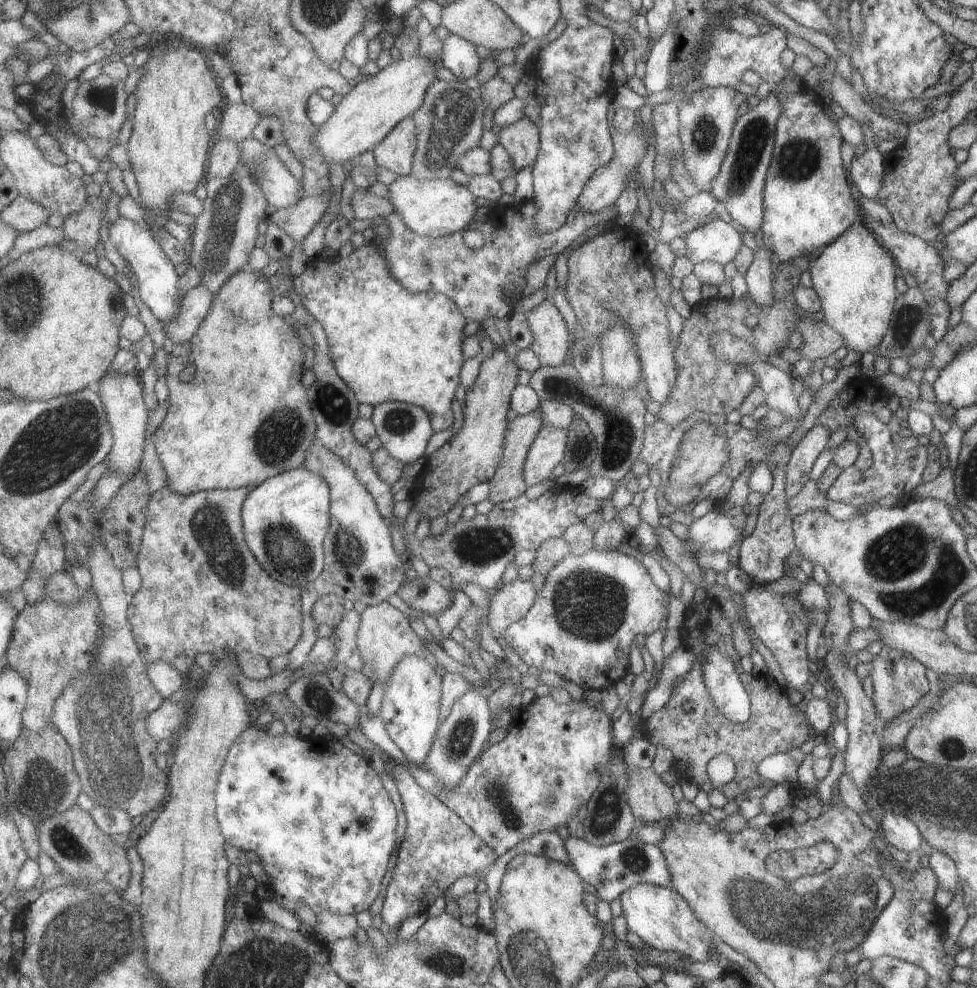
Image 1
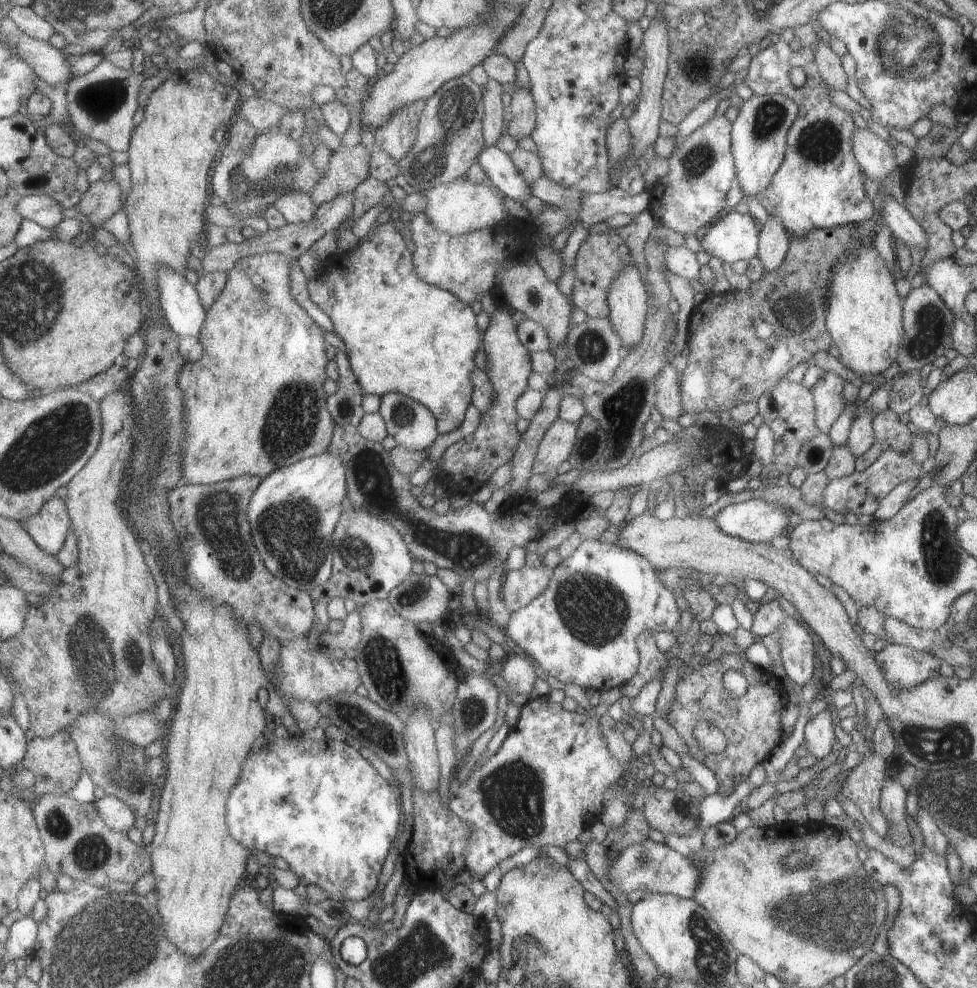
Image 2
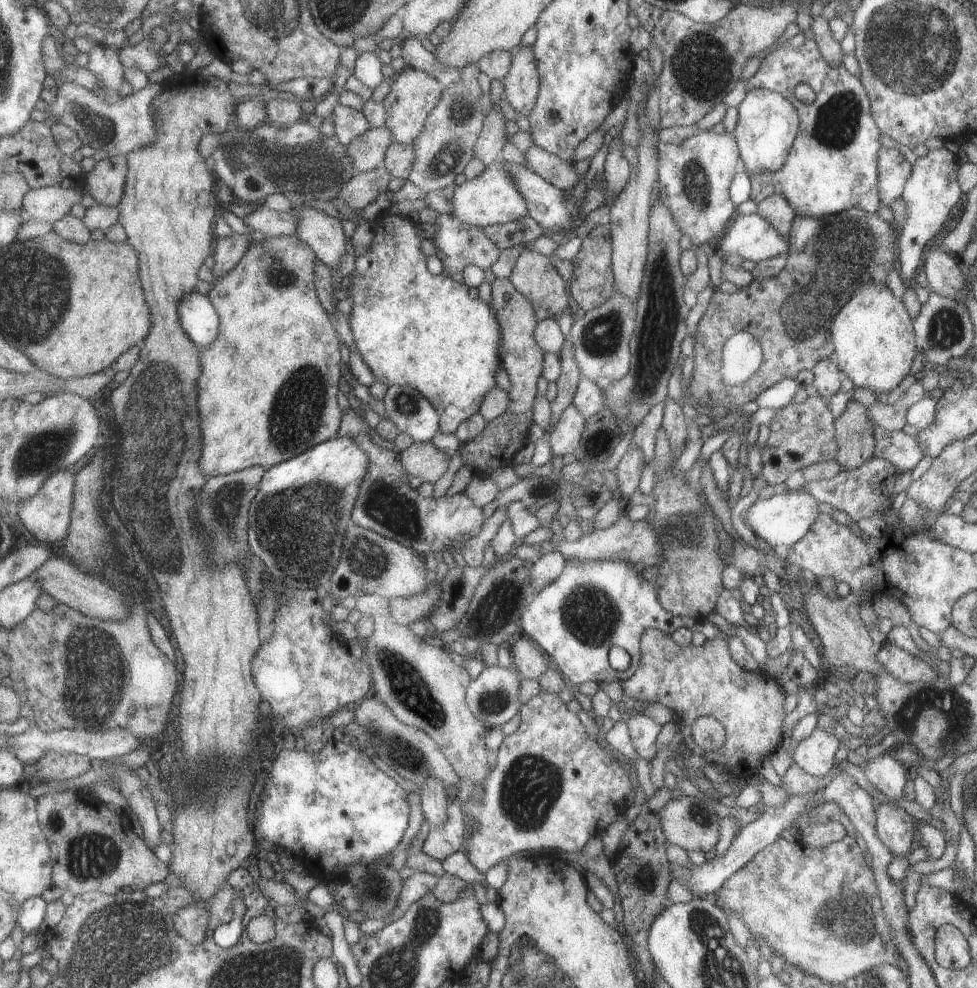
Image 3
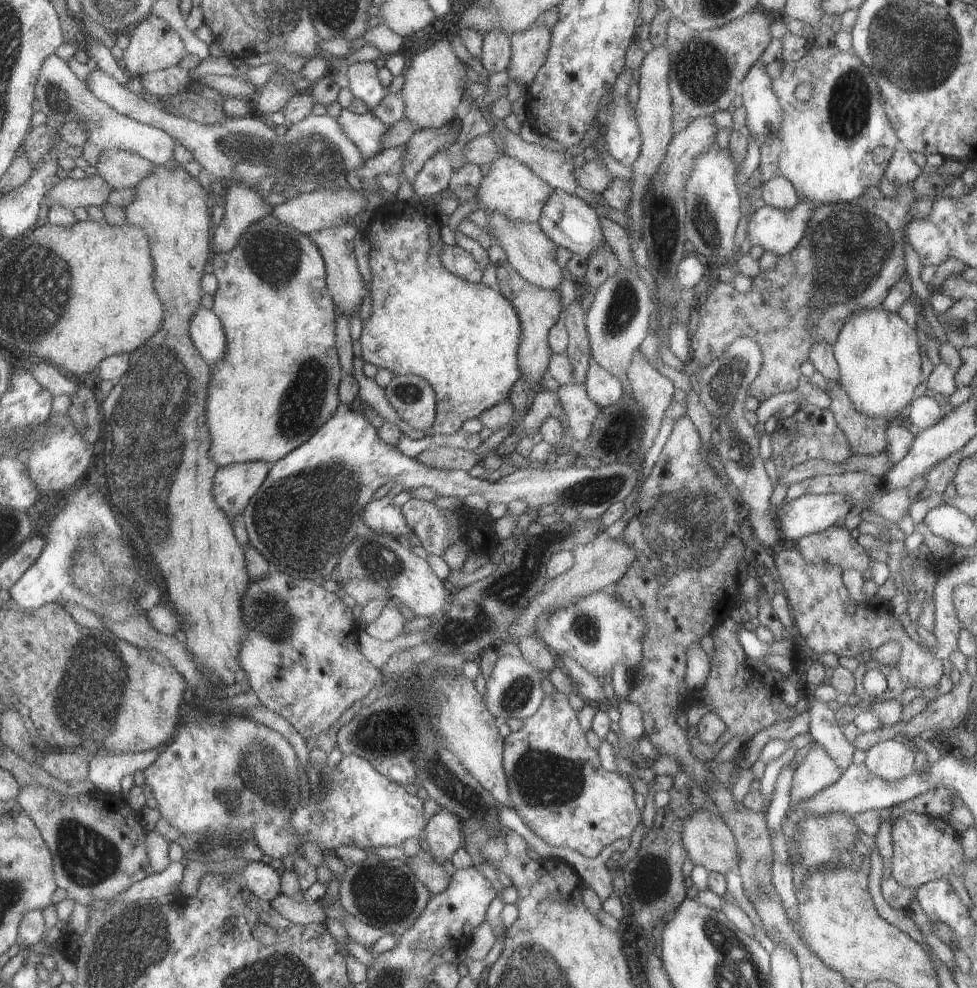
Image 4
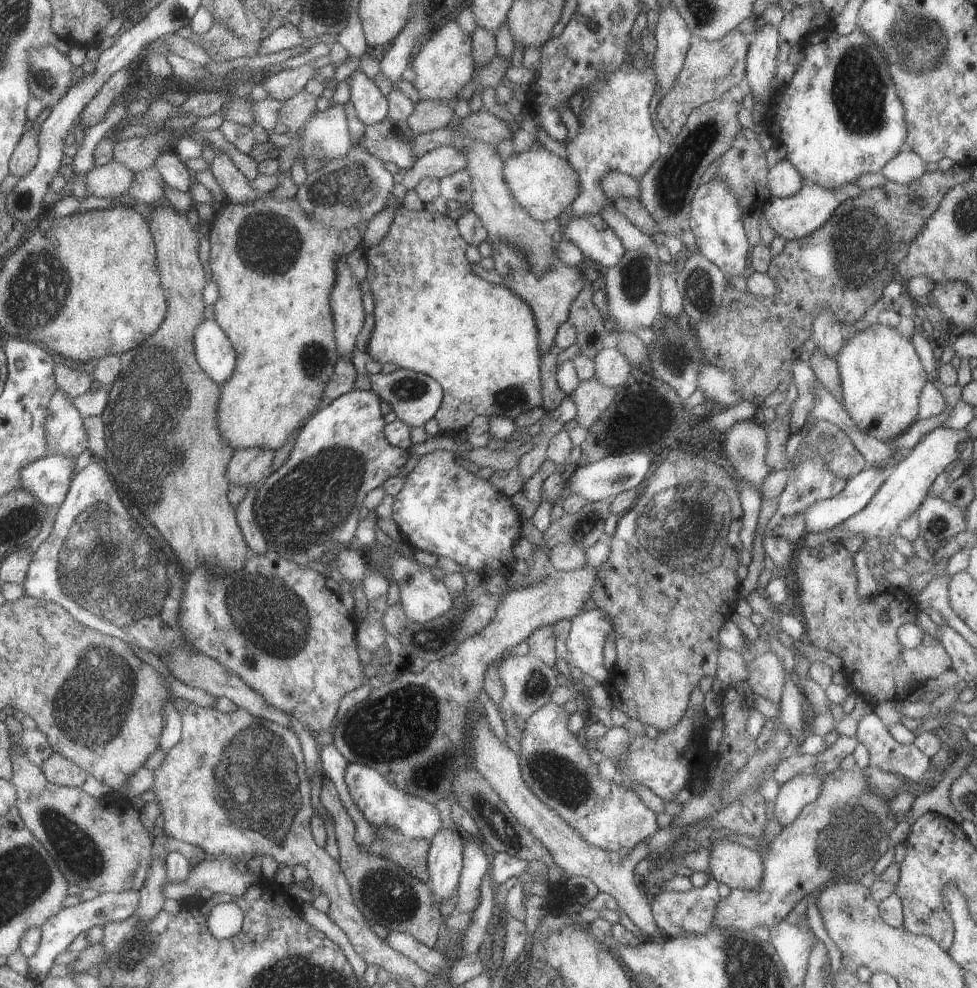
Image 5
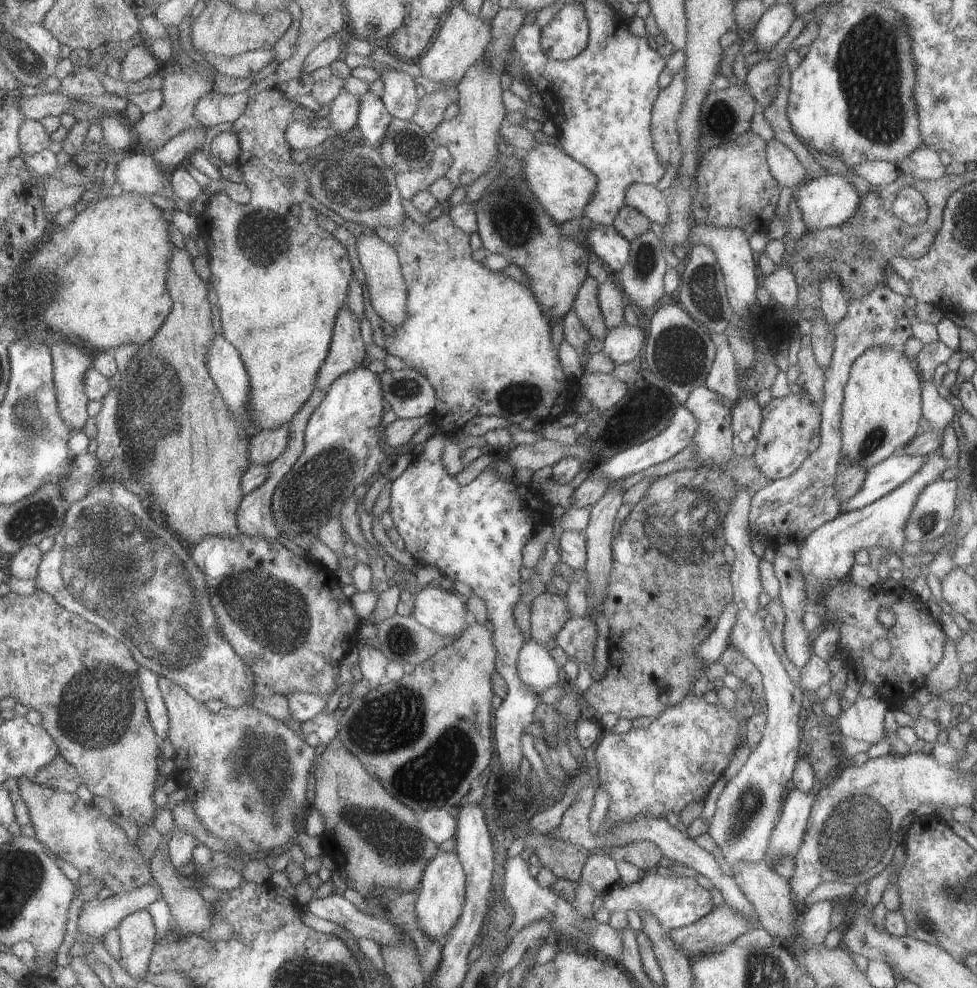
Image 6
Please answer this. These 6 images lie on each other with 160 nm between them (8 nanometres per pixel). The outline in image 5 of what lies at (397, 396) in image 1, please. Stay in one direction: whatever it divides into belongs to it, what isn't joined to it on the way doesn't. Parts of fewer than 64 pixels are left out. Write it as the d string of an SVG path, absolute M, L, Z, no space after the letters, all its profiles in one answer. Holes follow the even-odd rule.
M401 206L395 208L394 214L395 216L393 216L393 220L391 220L389 230L387 230L387 234L381 238L380 243L364 248L367 266L367 282L375 306L372 314L375 323L369 342L367 342L366 359L373 360L379 364L395 364L398 368L408 369L433 378L433 380L438 383L442 392L440 406L434 415L439 434L442 435L450 436L460 433L469 425L469 422L477 416L487 418L503 416L503 418L511 418L511 420L514 420L519 414L523 414L523 412L527 412L527 410L531 410L531 408L541 407L541 398L543 398L543 396L541 396L541 370L539 369L541 354L539 354L539 348L537 348L537 326L535 326L531 308L529 308L517 294L513 294L509 288L483 280L483 278L475 276L475 274L469 270L469 262L465 258L465 250L468 245L459 235L455 221L447 218L445 215L431 213L425 209L420 212L410 212Z

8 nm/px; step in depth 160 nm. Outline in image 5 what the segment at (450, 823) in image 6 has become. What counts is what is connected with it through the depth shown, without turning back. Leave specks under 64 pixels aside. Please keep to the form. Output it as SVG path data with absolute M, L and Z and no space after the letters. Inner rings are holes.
M349 762L345 768L345 774L343 774L343 781L351 796L351 801L359 808L359 812L363 814L366 822L371 824L373 830L393 826L406 838L424 840L431 840L441 830L442 822L439 818L439 810L435 806L415 798L411 794L403 794L401 790L397 790L395 786L386 782L385 778L382 778L381 774L375 770Z

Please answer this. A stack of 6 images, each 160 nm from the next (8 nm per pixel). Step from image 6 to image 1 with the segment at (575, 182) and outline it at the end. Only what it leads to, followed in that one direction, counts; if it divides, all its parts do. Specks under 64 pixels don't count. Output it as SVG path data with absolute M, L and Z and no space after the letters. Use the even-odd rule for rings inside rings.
M399 175L387 185L386 199L391 203L401 222L415 234L431 238L445 237L456 230L465 229L473 220L477 206L466 186L451 179L418 179L411 175Z

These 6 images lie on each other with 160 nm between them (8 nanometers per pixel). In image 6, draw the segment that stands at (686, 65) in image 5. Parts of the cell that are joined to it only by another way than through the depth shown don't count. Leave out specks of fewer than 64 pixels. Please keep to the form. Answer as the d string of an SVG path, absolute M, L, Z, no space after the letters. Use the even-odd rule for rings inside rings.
M685 68L672 76L669 85L659 90L652 105L650 119L650 136L653 140L653 152L661 166L667 166L672 157L678 153L677 126L675 118L681 112L685 97Z

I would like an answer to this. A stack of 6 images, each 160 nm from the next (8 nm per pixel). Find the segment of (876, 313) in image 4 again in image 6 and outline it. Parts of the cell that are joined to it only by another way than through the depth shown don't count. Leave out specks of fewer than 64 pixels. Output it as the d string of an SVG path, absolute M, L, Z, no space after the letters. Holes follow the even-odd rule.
M871 346L871 348L867 348L861 356L857 356L855 360L853 360L853 364L851 364L851 368L849 370L849 378L847 378L847 382L845 382L845 386L843 386L843 395L842 395L842 404L841 404L841 415L839 422L839 430L841 432L841 459L845 458L849 464L853 462L853 464L857 464L857 466L861 466L865 472L867 472L870 468L877 465L881 460L885 460L887 456L891 456L898 452L903 448L903 446L907 446L907 443L911 442L911 440L917 436L920 432L919 427L919 419L922 417L921 413L921 380L919 376L919 372L915 368L915 363L911 358L907 358L905 354L903 354L900 350L893 350L893 348L889 346Z

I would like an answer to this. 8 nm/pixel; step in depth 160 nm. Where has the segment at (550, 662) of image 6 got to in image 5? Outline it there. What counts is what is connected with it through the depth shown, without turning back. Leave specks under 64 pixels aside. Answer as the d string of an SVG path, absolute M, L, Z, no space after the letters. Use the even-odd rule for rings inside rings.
M533 654L507 656L496 665L500 669L499 680L503 684L502 705L519 718L527 719L537 708L548 704L551 693L556 686L561 684L558 670L555 667L547 666L545 662L542 662Z

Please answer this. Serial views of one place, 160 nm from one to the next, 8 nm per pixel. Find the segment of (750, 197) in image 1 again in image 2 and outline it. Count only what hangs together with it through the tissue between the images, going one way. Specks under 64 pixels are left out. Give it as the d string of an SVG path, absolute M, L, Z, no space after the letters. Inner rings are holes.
M779 93L752 95L749 99L740 102L736 118L731 123L730 151L734 160L735 182L738 182L743 197L752 196L757 200L758 194L769 184L783 160L786 132L797 113L797 105Z

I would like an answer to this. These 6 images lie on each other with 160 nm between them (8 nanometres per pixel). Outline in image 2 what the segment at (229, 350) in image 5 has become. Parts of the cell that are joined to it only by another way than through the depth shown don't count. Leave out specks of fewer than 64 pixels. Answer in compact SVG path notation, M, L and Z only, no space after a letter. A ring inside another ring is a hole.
M165 265L160 268L160 310L166 322L180 336L199 338L208 312L202 305L196 285L191 284L183 273Z

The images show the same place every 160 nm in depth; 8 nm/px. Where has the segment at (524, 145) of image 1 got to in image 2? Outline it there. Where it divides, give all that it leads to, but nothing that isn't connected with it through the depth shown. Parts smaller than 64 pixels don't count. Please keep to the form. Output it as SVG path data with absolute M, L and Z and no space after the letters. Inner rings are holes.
M514 83L515 90L510 93L510 104L506 108L508 135L517 141L533 132L536 123L536 110L532 94Z

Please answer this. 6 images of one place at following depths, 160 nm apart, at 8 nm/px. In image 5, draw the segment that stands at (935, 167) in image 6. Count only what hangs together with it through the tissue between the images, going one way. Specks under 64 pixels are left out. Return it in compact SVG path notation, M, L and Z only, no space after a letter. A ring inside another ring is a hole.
M903 149L893 156L879 174L883 175L886 181L892 181L896 184L910 184L917 178L925 174L926 163L919 156L908 149Z

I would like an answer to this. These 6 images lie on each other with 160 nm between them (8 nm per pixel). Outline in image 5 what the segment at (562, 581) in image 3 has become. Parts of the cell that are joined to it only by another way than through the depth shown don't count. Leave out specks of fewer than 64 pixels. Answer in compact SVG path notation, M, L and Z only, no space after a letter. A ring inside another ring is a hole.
M596 607L584 609L569 622L571 628L565 640L566 663L588 682L603 685L608 680L608 672L603 665L603 644L605 636L613 630L609 618Z

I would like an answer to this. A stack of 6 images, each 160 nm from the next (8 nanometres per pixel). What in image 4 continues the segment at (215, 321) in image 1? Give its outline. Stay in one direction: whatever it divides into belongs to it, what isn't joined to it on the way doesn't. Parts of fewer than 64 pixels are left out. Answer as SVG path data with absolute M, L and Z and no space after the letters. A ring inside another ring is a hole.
M267 216L259 222L253 222L243 234L241 242L235 250L229 252L214 252L213 274L218 280L218 289L214 295L213 310L221 318L227 334L227 356L213 368L212 385L209 386L209 429L212 435L212 449L209 454L219 467L233 464L263 460L269 463L281 461L293 453L297 446L304 445L313 433L316 433L333 414L337 406L337 386L341 380L339 372L339 356L335 354L336 344L333 344L333 330L336 330L335 310L331 292L327 288L327 268L319 248L307 234L301 234L295 227L277 220L277 216Z

